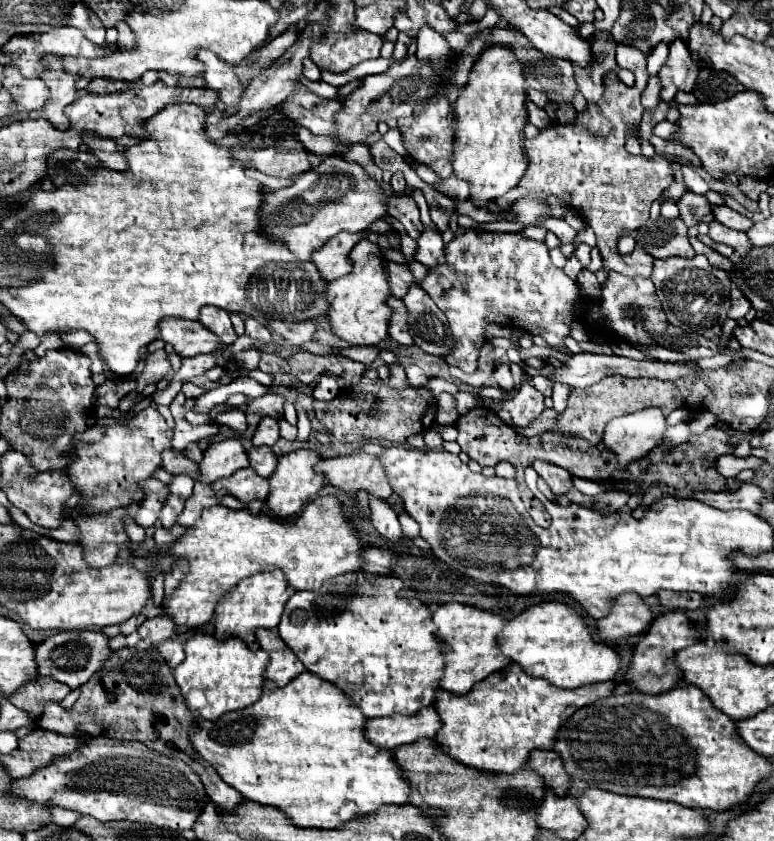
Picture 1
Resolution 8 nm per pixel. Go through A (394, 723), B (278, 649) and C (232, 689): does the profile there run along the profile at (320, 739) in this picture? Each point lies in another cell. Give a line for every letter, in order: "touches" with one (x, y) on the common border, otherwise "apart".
A: touches (372, 741)
B: touches (287, 682)
C: touches (235, 710)

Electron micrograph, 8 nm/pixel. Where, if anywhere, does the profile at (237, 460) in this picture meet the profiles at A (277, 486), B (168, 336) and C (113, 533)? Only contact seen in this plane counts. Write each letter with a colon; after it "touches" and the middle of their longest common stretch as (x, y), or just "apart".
A: apart
B: apart
C: apart

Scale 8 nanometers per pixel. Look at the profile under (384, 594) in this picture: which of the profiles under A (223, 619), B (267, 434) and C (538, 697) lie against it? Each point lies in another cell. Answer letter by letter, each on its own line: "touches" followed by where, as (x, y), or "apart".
A: touches (283, 610)
B: apart
C: touches (435, 696)

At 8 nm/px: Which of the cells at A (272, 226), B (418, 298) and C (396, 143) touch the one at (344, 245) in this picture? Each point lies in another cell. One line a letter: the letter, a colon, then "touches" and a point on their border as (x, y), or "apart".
A: touches (333, 236)
B: apart
C: apart

